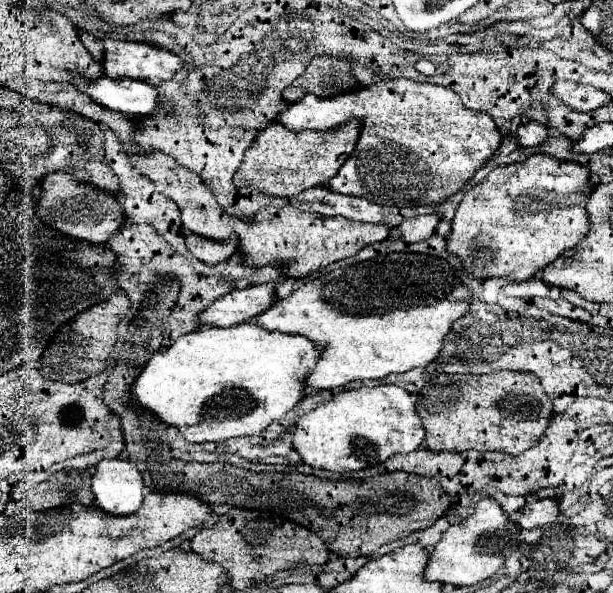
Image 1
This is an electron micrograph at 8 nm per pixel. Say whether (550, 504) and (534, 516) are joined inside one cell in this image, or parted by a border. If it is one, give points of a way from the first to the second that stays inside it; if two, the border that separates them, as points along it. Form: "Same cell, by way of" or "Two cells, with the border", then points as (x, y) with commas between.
Same cell, by way of (542, 513)

